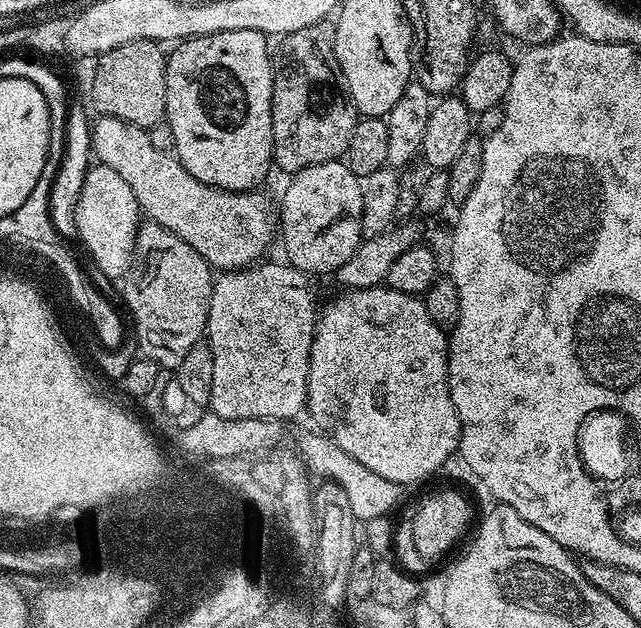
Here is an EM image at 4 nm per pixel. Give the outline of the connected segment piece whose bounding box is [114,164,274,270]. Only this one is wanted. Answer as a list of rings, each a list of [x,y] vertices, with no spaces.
[[[181,164],[176,168],[152,168],[152,172],[150,168],[115,168],[114,171],[134,190],[141,213],[151,223],[182,238],[186,246],[194,246],[213,269],[253,267],[265,259],[274,243],[274,204],[263,196],[263,191],[227,192],[211,188],[206,182],[198,182]]]

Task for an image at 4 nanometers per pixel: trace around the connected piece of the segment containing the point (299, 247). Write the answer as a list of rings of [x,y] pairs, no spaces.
[[[343,159],[322,162],[318,166],[306,166],[302,171],[295,173],[292,180],[284,188],[284,197],[278,200],[278,232],[282,237],[284,255],[287,263],[305,274],[312,272],[339,273],[340,268],[358,250],[364,236],[362,230],[362,198],[364,185],[361,177],[354,175],[348,169]]]

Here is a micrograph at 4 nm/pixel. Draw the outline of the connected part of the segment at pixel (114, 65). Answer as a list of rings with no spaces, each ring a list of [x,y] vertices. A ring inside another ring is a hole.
[[[157,41],[126,42],[109,52],[101,52],[92,72],[92,104],[101,116],[113,116],[122,122],[149,130],[164,120],[166,110],[166,52]]]

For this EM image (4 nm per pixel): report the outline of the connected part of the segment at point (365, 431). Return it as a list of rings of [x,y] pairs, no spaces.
[[[387,286],[379,288],[354,288],[341,291],[341,296],[336,296],[328,305],[323,305],[316,322],[316,337],[310,350],[310,370],[308,371],[308,403],[307,415],[312,415],[312,420],[319,431],[332,437],[332,441],[350,458],[358,458],[366,470],[374,470],[382,478],[390,478],[390,482],[401,486],[416,484],[427,476],[432,476],[451,456],[457,455],[460,447],[460,419],[454,410],[454,402],[450,398],[448,389],[448,336],[445,329],[438,326],[430,318],[430,310],[426,310],[420,296],[411,296]]]

